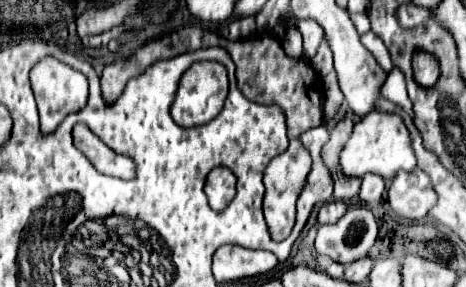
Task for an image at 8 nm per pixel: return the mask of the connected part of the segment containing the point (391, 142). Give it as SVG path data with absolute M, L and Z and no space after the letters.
M369 112L361 116L355 122L353 134L341 152L341 168L349 176L361 178L367 172L373 172L373 174L383 176L385 180L391 180L399 170L407 170L407 172L413 170L415 152L411 148L409 130L405 122L401 120L401 116L389 114L389 112Z

